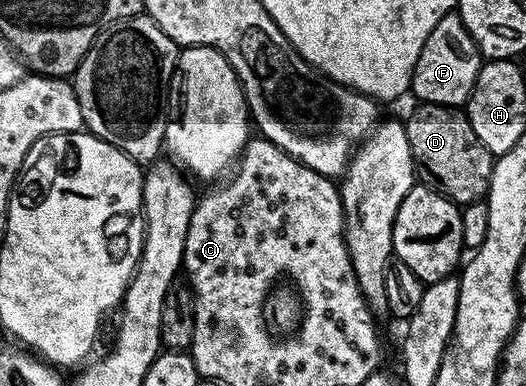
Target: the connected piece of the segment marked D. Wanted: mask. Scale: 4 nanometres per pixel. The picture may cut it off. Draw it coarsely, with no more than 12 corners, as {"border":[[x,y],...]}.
{"border":[[468,115],[404,117],[416,179],[458,206],[488,193],[494,155]]}

